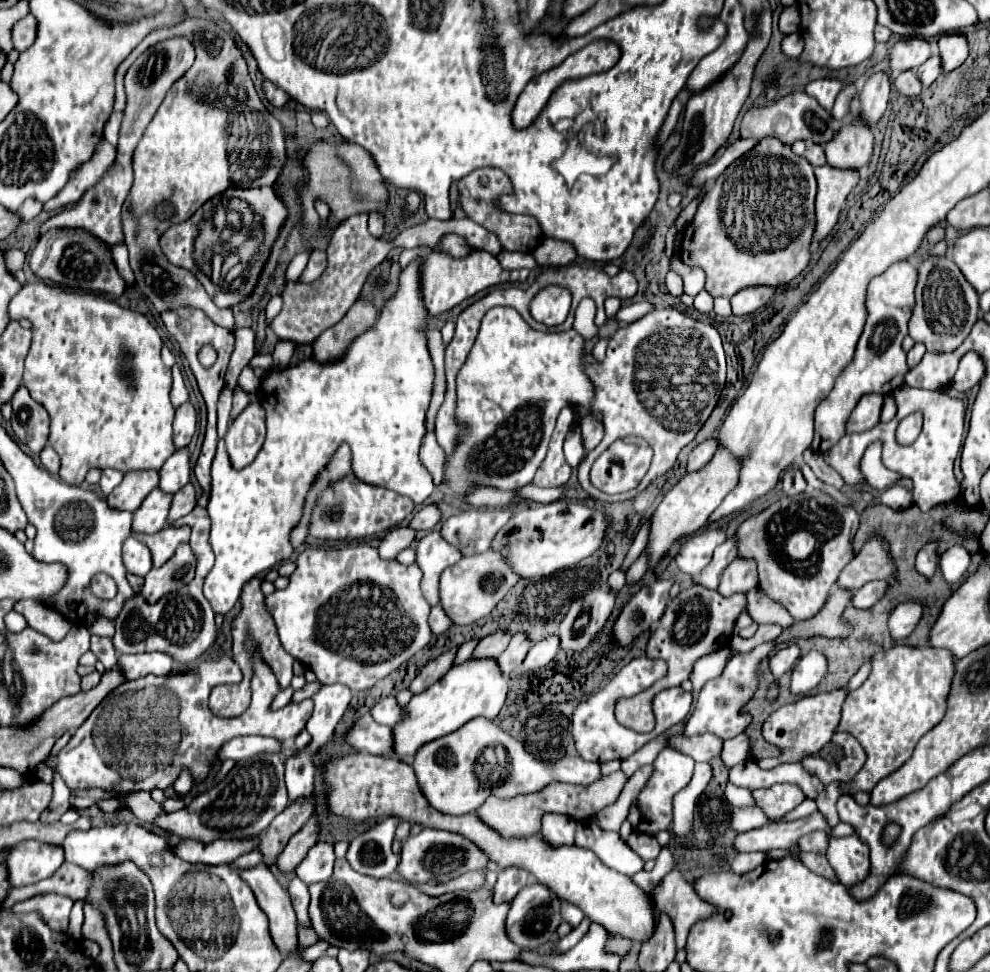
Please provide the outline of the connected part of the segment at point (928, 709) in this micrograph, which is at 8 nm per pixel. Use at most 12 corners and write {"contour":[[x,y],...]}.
{"contour":[[893,646],[847,696],[837,730],[867,762],[873,786],[941,722],[951,650]]}

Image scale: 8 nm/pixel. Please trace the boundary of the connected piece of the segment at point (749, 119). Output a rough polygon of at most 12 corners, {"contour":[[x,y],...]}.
{"contour":[[803,90],[749,108],[741,138],[833,138],[831,116]]}

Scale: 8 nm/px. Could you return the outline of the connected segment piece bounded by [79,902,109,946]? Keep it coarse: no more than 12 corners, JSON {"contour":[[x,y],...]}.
{"contour":[[85,902],[85,922],[79,940],[109,942],[103,918]]}

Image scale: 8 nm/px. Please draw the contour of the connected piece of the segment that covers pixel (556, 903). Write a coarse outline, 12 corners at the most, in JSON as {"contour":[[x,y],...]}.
{"contour":[[541,882],[511,902],[507,934],[537,948],[563,922],[561,898]]}

